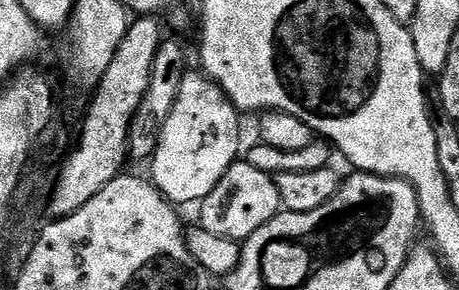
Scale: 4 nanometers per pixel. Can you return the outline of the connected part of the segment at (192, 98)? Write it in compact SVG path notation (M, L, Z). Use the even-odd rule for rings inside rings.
M199 70L188 71L179 87L177 102L173 102L169 118L165 118L165 126L159 135L155 154L149 161L151 167L149 179L158 188L159 193L176 206L198 205L209 194L213 194L213 186L217 186L217 182L221 182L221 178L225 178L228 170L240 159L239 119L241 119L239 109L209 77Z

